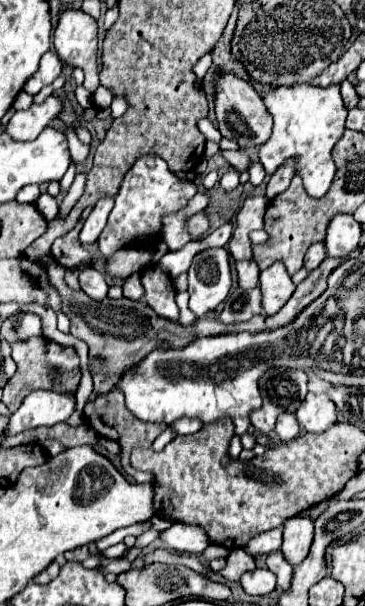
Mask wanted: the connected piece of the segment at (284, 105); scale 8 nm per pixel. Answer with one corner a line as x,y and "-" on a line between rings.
308,83
294,85
294,87
276,87
268,91
262,97
262,101
266,111
274,119
272,135
260,147
258,153
266,173
272,175
282,163
294,159
294,171
296,175
302,177
306,193
314,199
324,197
336,173
336,165
330,153
334,143
344,133
344,121
348,115
340,97
340,87
322,89
322,87
310,87

